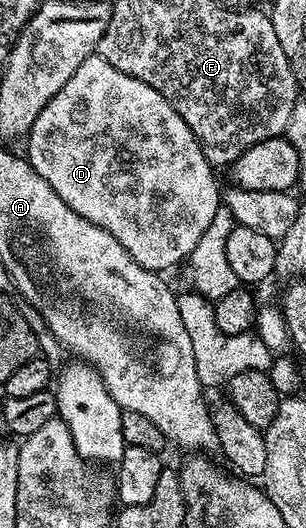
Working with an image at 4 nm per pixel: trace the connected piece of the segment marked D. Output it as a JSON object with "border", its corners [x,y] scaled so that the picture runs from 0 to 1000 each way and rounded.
{"border":[[[317,100],[288,106],[261,131],[222,146],[222,161],[144,199],[98,239],[82,271],[82,299],[196,375],[261,411],[366,441],[425,485],[487,513],[542,517],[592,491],[618,492],[641,456],[667,449],[667,434],[693,426],[693,411],[712,402],[719,354],[712,362],[703,318],[667,297],[601,222],[497,161],[392,138]]]}

